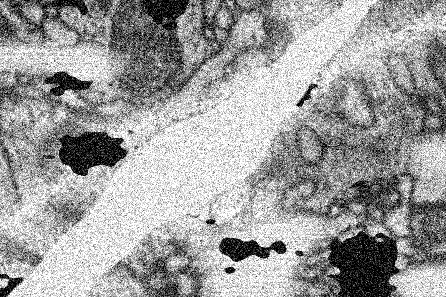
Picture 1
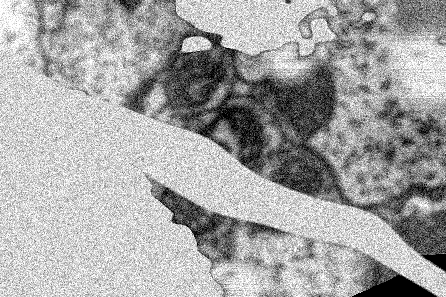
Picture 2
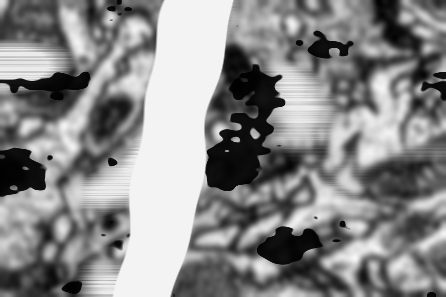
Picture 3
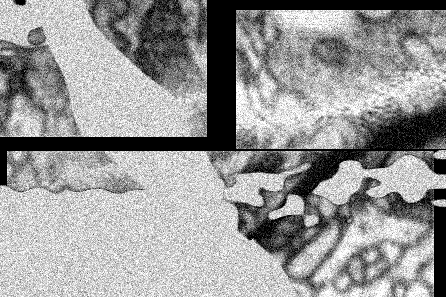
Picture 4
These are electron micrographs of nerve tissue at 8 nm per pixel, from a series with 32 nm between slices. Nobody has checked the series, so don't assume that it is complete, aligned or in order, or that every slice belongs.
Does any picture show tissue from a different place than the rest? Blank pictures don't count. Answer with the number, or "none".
2

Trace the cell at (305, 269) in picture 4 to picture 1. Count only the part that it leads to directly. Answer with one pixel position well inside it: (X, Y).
(314, 264)

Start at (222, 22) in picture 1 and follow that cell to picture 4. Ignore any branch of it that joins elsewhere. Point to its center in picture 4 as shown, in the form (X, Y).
(267, 84)

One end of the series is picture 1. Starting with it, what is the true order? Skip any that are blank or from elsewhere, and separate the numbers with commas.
1, 3, 4

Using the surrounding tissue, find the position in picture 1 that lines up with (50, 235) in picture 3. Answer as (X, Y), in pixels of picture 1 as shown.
(181, 251)

